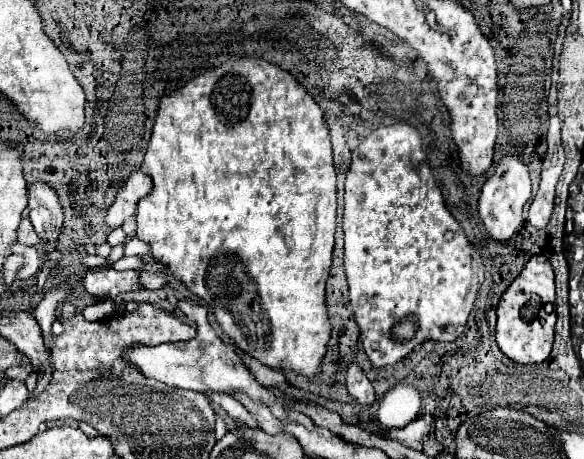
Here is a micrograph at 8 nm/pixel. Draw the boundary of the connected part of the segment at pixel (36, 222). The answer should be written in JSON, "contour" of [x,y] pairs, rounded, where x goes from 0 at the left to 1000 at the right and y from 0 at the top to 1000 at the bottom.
{"contour":[[[60,392],[46,401],[46,418],[50,418],[50,458],[53,458],[50,479],[70,527],[77,527],[74,562],[80,562],[94,545],[104,514],[108,453],[94,414],[77,397]]]}

